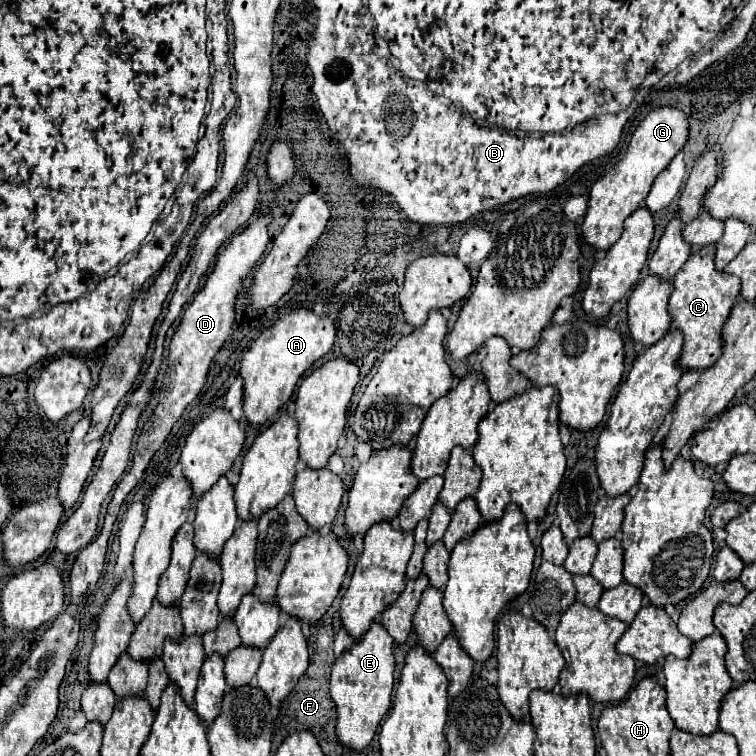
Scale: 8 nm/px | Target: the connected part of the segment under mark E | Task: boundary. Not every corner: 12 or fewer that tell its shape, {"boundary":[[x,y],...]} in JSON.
{"boundary":[[374,627],[336,657],[336,737],[364,749],[390,709],[394,641]]}

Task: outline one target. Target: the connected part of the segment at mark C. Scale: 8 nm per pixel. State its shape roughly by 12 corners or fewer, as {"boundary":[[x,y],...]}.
{"boundary":[[714,243],[674,277],[668,313],[684,333],[682,367],[722,355],[736,275],[714,267]]}

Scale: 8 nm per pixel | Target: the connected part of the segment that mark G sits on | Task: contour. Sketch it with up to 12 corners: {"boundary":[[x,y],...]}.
{"boundary":[[682,109],[650,111],[592,185],[580,227],[608,249],[688,141]]}

